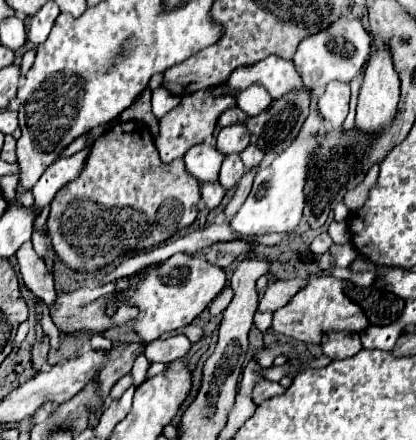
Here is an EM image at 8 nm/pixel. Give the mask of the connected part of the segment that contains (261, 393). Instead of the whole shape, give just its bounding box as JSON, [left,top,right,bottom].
[252,379,286,405]

